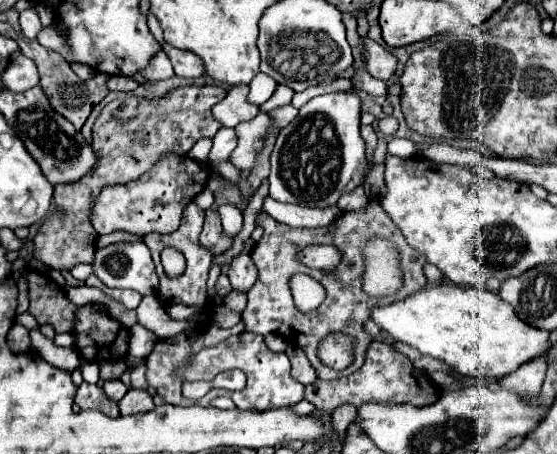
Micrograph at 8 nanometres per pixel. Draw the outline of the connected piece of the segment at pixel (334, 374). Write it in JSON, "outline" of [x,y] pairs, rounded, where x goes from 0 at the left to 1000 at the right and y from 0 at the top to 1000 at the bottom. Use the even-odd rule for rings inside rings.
{"outline":[[[670,438],[666,452],[655,465],[619,465],[598,487],[598,496],[587,496],[587,500],[576,500],[576,504],[530,504],[530,500],[519,500],[512,491],[494,487],[476,465],[461,469],[458,491],[465,500],[472,500],[472,522],[465,526],[465,535],[458,535],[458,544],[451,553],[451,570],[454,570],[458,588],[465,593],[465,610],[461,610],[461,623],[454,628],[454,637],[447,637],[447,645],[443,645],[447,663],[443,663],[443,676],[436,685],[436,707],[443,716],[443,729],[469,733],[469,738],[501,733],[501,738],[530,751],[533,760],[540,760],[548,769],[555,795],[562,795],[562,808],[569,813],[573,835],[619,830],[619,826],[641,817],[648,808],[648,800],[652,800],[655,769],[659,769],[659,760],[666,751],[666,742],[659,733],[652,733],[652,707],[662,698],[662,681],[673,672],[670,659],[659,659],[659,650],[652,641],[652,601],[655,601],[652,548],[666,526],[673,526],[673,522],[695,526],[695,531],[702,531],[709,540],[709,548],[716,557],[716,584],[720,584],[720,601],[724,601],[724,632],[709,650],[713,659],[731,654],[734,645],[741,645],[741,637],[756,637],[759,628],[767,628],[767,615],[759,606],[763,570],[745,548],[738,548],[731,540],[727,522],[702,491],[702,482],[684,460],[677,438]],[[555,535],[601,540],[605,553],[612,557],[612,575],[605,579],[605,593],[576,597],[576,593],[551,593],[548,584],[540,584],[530,570],[530,557],[533,557],[533,548],[540,548],[540,540],[555,540]],[[526,601],[551,601],[583,632],[587,654],[573,672],[573,681],[566,681],[562,689],[540,689],[530,676],[522,641],[519,641],[519,610]],[[594,733],[627,738],[634,747],[637,769],[641,769],[641,782],[634,782],[634,800],[616,817],[601,817],[601,813],[580,804],[573,782],[569,782],[573,756]]]}

